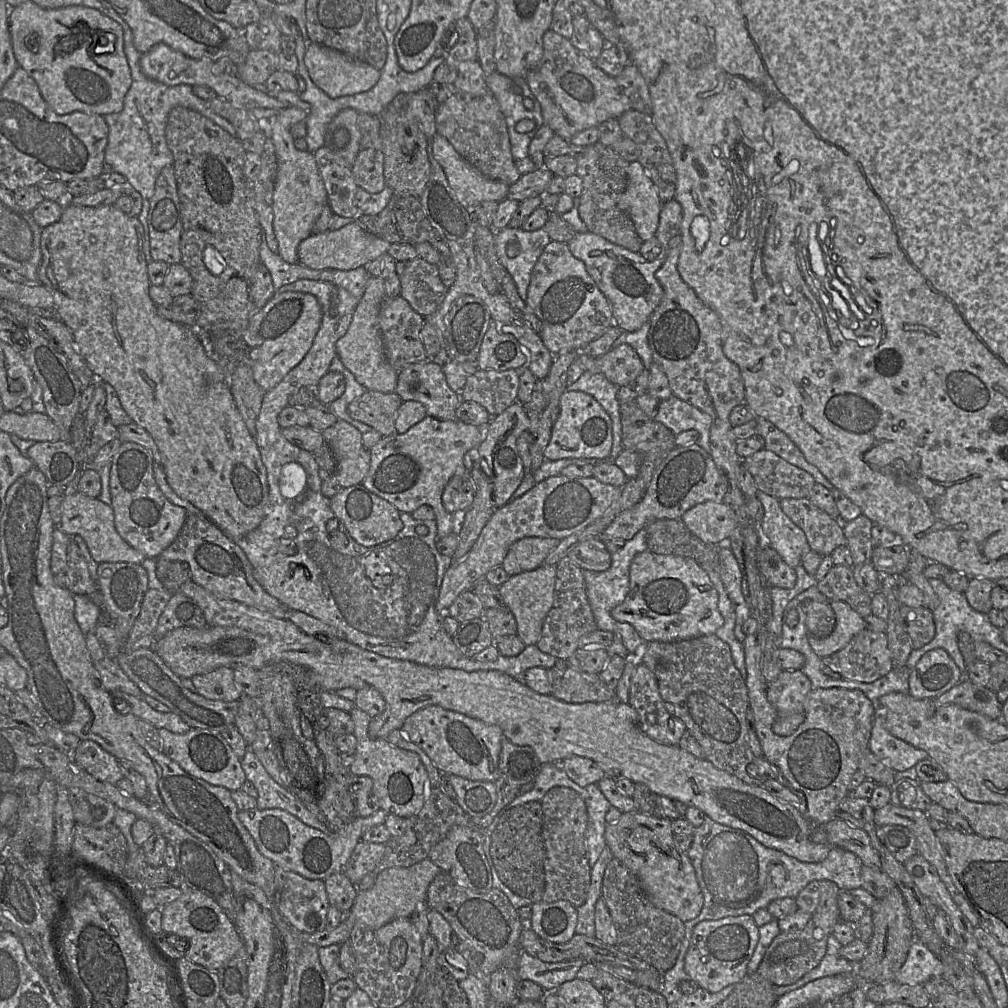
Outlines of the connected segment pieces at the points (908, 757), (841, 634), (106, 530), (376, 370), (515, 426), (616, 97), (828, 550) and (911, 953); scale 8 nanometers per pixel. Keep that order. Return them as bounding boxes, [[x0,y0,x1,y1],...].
[[868,713,929,773],[808,601,866,658],[59,491,144,564],[336,277,397,393],[473,401,529,508],[526,29,632,141],[781,498,847,556],[894,940,942,985]]

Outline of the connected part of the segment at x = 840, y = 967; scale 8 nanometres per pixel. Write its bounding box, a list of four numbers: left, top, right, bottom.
[775,934,856,997]

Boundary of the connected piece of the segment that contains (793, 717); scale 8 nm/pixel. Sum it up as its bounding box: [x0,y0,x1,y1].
[767,669,812,735]

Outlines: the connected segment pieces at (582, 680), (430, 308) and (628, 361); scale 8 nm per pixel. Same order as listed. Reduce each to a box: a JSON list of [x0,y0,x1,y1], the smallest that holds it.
[[548,661,616,703],[396,257,448,316],[575,344,645,387]]

